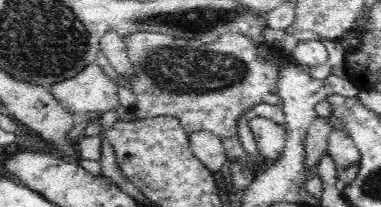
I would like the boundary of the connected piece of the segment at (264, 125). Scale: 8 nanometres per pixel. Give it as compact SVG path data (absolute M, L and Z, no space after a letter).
M251 115L248 122L260 155L272 160L282 156L285 147L285 131L282 125L268 118Z

